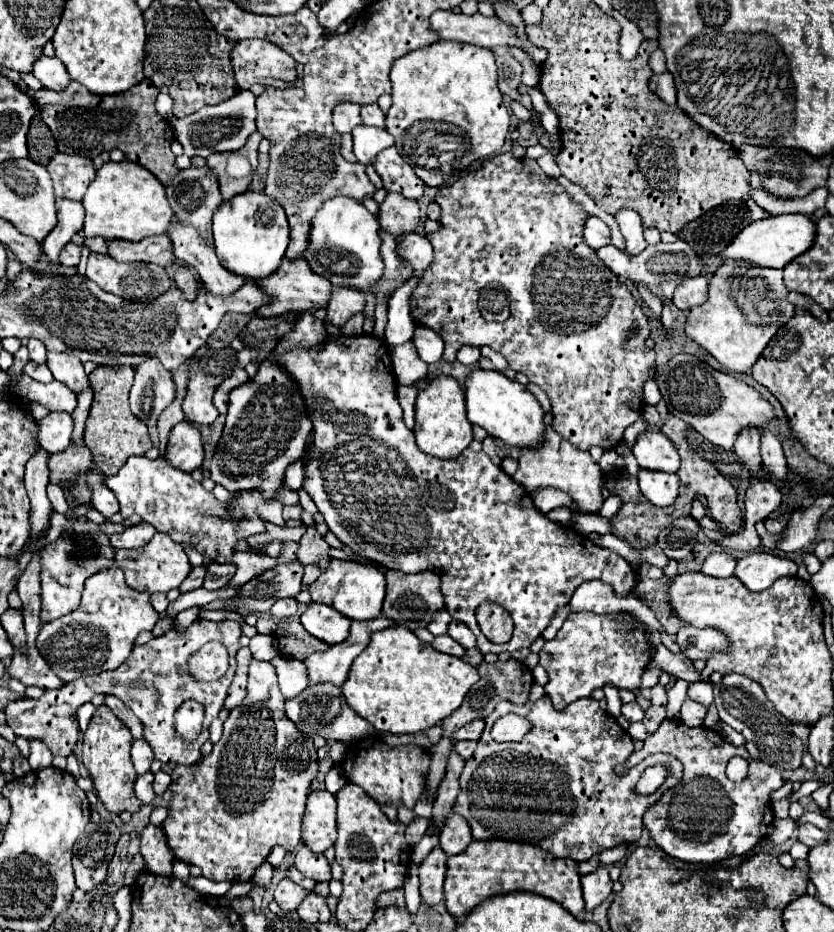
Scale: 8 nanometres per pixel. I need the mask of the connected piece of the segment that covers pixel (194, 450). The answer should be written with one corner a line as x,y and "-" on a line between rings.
187,421
175,425
173,431
169,433
167,451
163,457
169,461
169,465
185,473
193,473
203,463
201,433

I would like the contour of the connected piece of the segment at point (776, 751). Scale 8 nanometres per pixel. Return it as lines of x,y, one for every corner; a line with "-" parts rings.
723,675
723,681
713,685
715,689
715,705
719,711
719,719
727,725
731,725
735,731
739,731
745,741
751,741
763,747
763,753
767,751
767,757
763,757
769,765
775,765
781,771
793,771
801,767
801,755
803,755
803,743
799,737
793,735
791,723
777,713
773,705
769,705
769,699
765,697
763,689
749,681
745,675

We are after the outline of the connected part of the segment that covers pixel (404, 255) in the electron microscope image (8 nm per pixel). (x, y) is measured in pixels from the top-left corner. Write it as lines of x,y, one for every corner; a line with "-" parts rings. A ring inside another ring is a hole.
405,233
397,241
397,255
413,267
413,277
417,277
417,273
421,273
421,269
433,261
433,247
429,245
427,237
419,233

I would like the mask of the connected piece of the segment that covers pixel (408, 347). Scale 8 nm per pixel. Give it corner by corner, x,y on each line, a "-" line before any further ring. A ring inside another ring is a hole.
413,341
391,347
391,359
395,365
395,377
401,385
417,385
427,377
427,365
419,359

